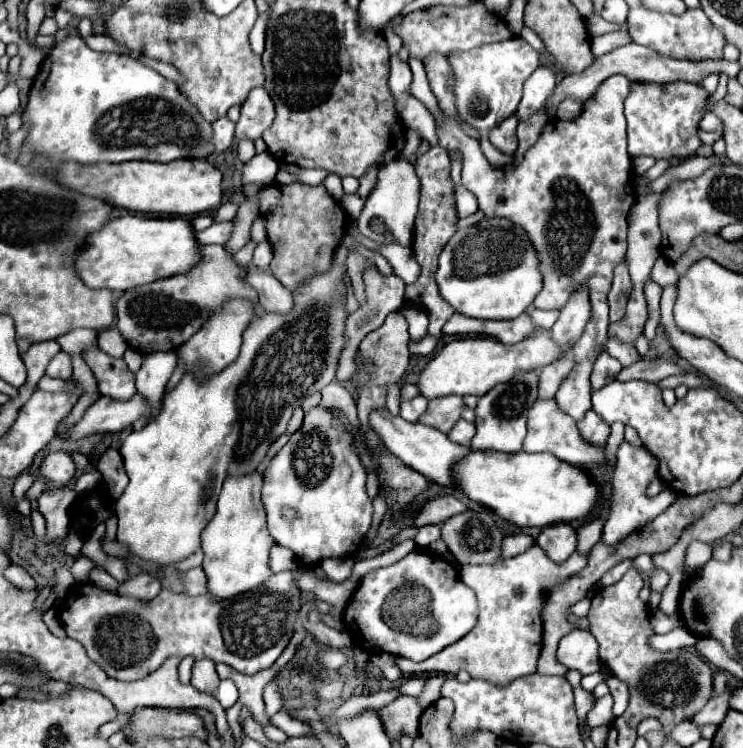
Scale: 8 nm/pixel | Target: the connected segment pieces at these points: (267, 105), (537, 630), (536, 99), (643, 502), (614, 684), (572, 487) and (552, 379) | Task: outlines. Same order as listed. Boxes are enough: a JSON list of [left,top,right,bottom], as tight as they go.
[[236,87,274,139],[394,545,588,687],[516,65,556,119],[602,443,674,545],[608,675,630,717],[458,451,600,527],[540,355,574,399]]

